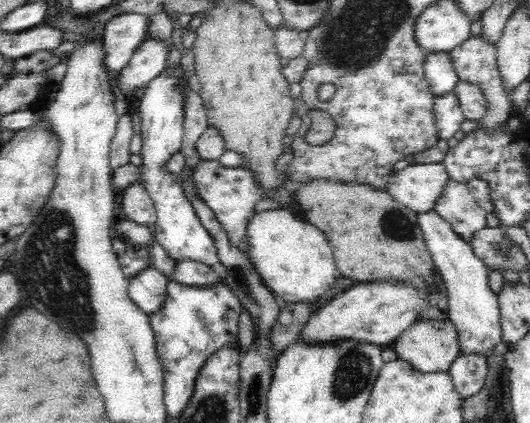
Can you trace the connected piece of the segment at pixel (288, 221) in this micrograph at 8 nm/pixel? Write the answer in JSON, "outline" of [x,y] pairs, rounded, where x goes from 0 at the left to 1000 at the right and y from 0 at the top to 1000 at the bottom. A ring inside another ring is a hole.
{"outline":[[[526,492],[479,506],[468,525],[464,553],[466,596],[479,615],[483,643],[502,681],[532,700],[540,716],[591,716],[630,676],[630,600],[596,534],[570,525],[551,501]]]}

